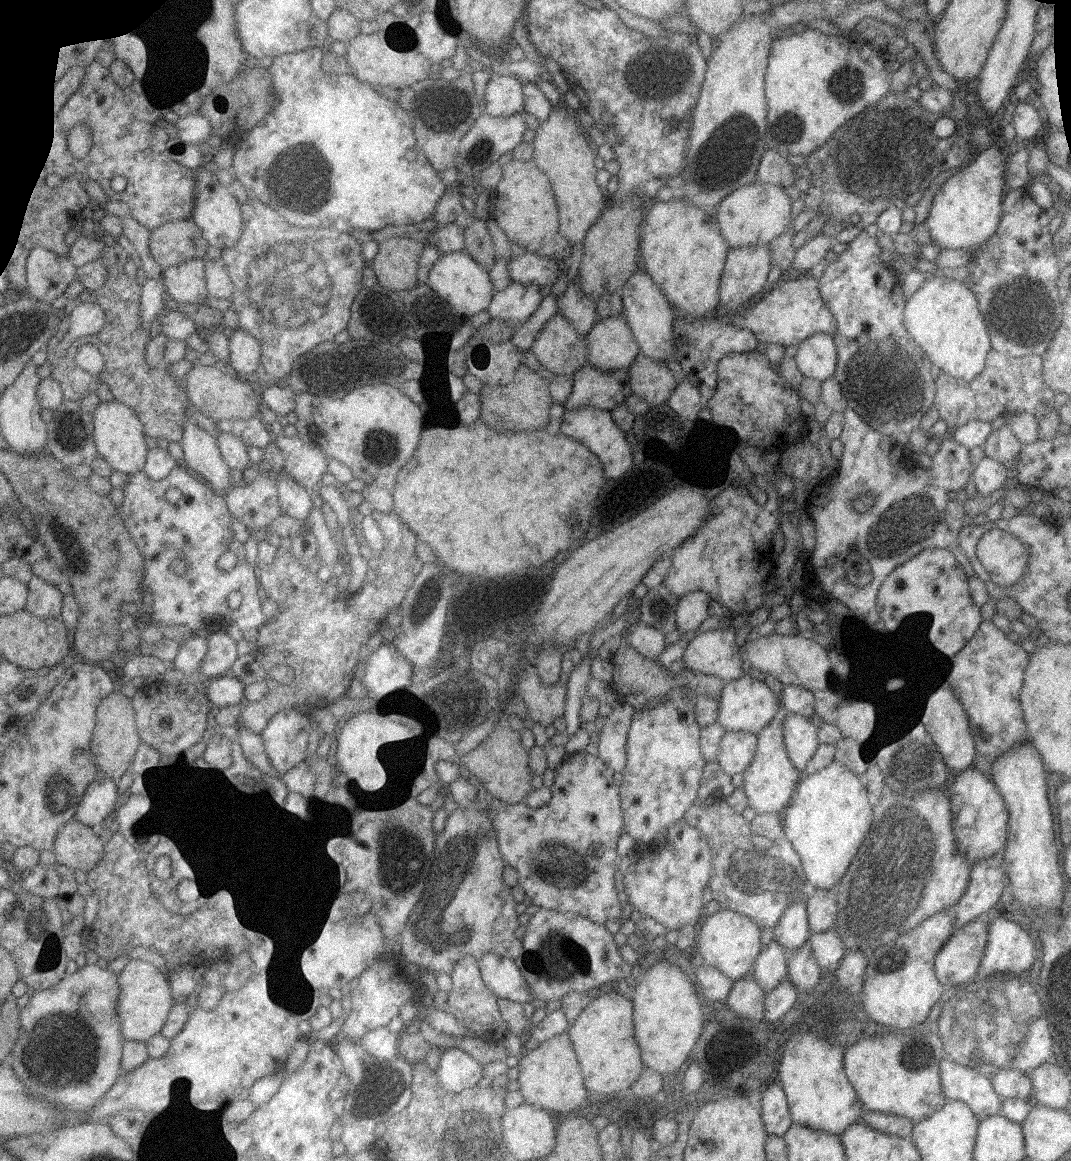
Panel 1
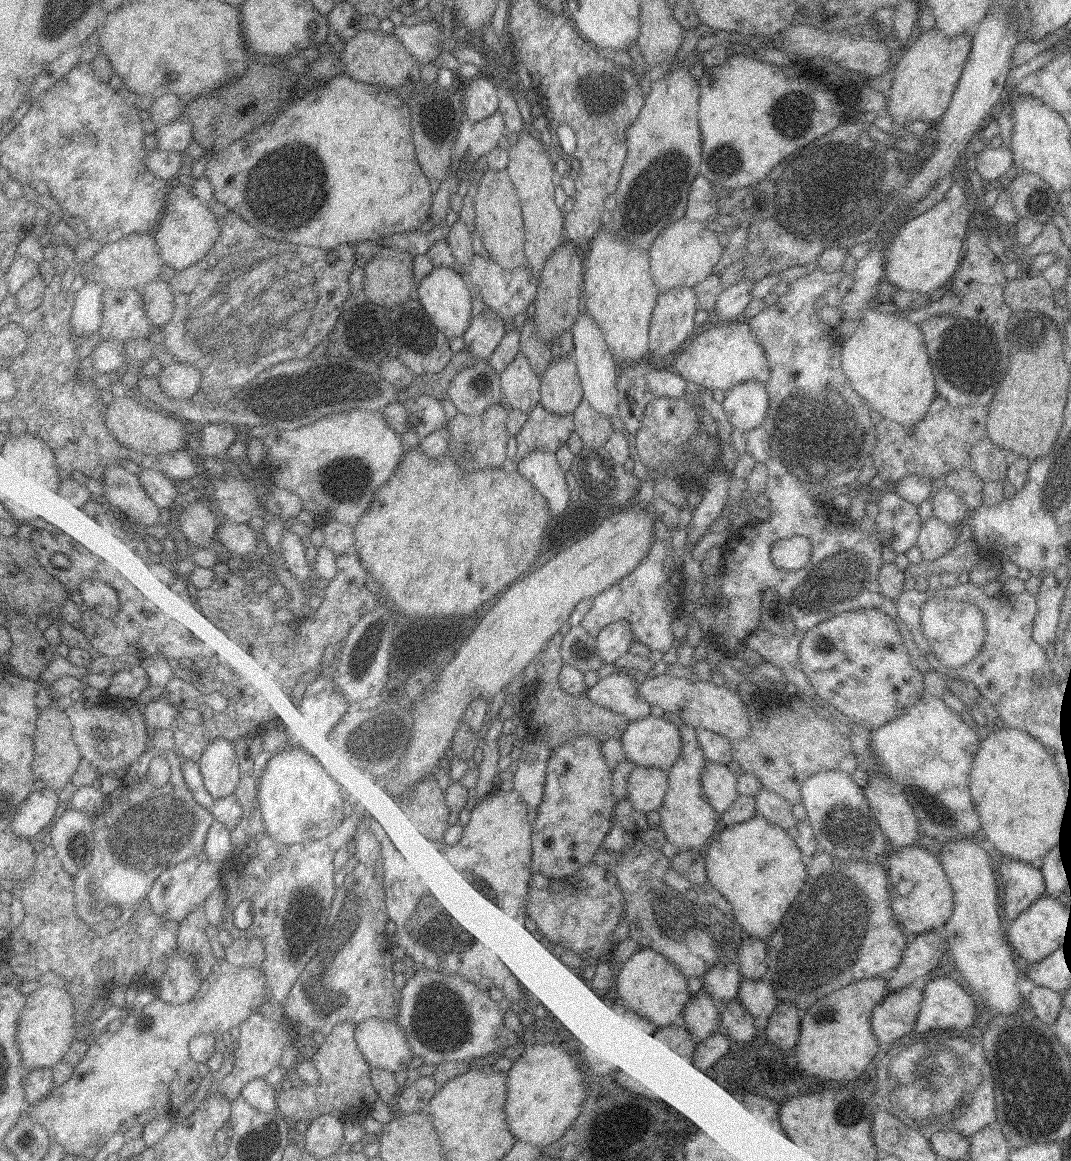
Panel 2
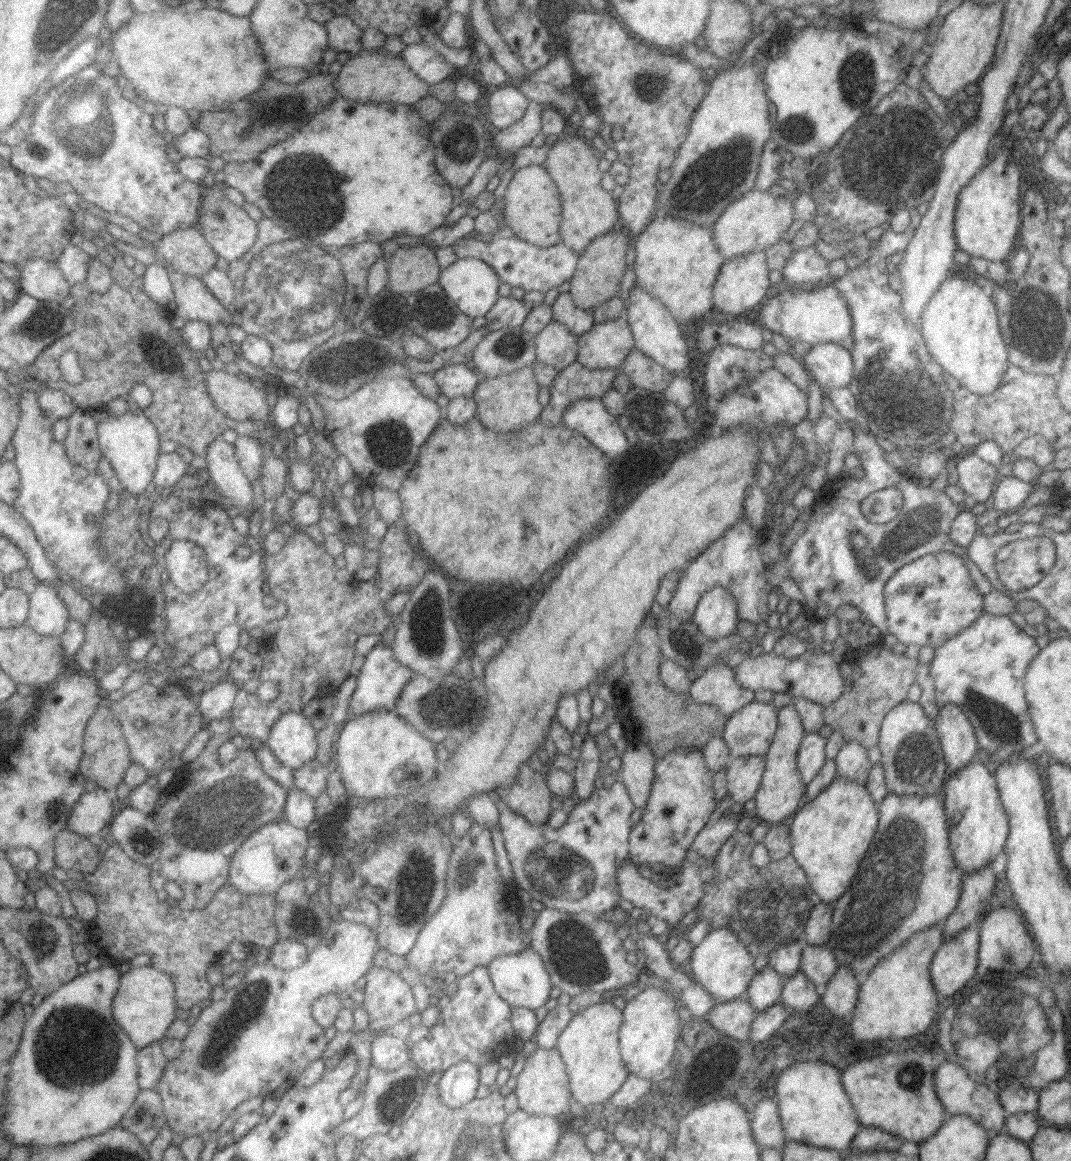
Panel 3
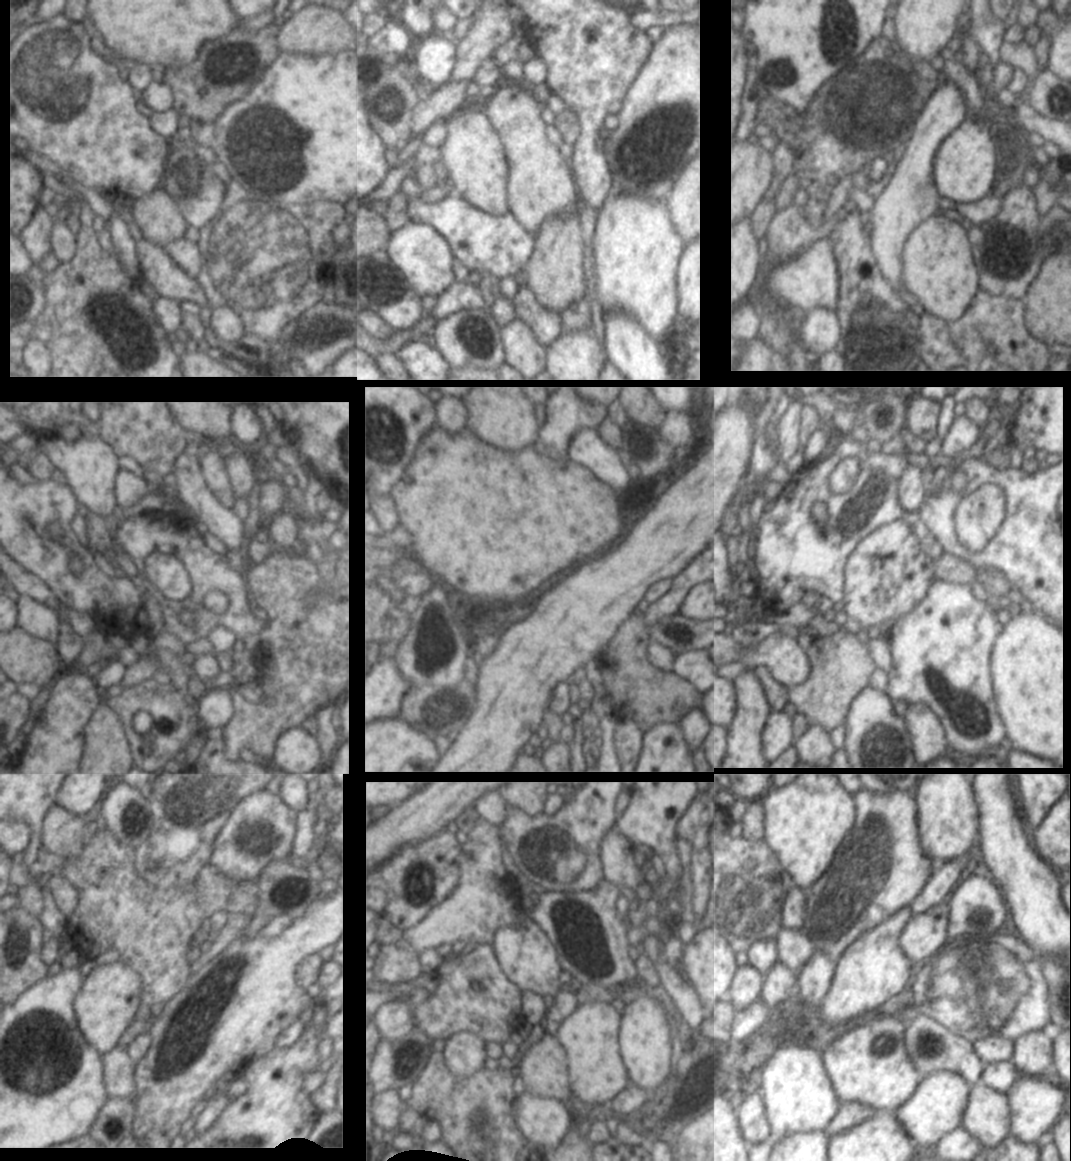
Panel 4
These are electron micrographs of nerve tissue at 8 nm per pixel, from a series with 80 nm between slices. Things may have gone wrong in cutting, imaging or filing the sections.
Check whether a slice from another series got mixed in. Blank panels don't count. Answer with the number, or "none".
none

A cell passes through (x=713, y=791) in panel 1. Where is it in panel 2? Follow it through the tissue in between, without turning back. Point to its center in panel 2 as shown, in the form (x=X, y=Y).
(x=627, y=823)

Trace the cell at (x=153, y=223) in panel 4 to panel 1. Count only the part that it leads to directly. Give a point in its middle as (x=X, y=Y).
(x=179, y=242)

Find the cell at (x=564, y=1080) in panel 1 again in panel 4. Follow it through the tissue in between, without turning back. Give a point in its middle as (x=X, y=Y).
(x=545, y=1071)

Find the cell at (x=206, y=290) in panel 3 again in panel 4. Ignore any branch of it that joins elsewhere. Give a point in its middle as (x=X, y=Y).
(x=169, y=280)

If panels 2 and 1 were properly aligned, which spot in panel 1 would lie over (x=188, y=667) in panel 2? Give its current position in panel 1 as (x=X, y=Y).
(x=255, y=640)

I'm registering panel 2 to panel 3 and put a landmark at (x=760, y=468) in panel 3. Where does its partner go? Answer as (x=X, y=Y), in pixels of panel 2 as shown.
(x=677, y=518)

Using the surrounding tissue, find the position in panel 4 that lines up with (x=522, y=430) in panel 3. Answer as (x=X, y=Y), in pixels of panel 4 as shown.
(x=521, y=446)

